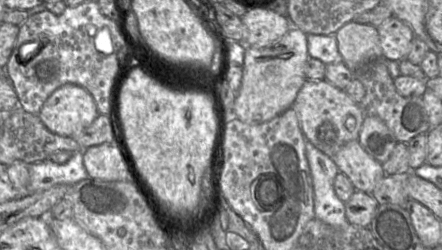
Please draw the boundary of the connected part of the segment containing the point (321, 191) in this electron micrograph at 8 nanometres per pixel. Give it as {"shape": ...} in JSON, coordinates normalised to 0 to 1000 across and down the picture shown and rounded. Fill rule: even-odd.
{"shape":[[[690,552],[690,608],[710,760],[713,872],[751,904],[787,900],[781,812],[758,772],[756,720],[767,676],[753,636]]]}

